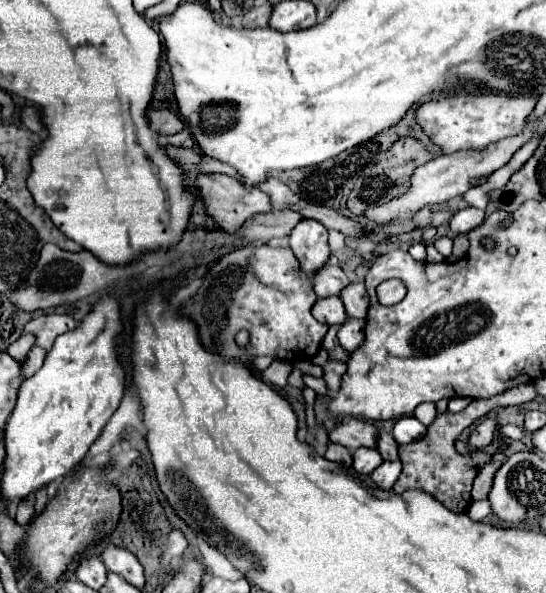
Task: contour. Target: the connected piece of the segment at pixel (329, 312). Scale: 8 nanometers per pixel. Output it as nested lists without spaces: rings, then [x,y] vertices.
[[[322,298],[316,300],[312,314],[318,322],[324,322],[328,326],[340,326],[346,322],[346,312],[342,310],[342,300],[340,298]]]

